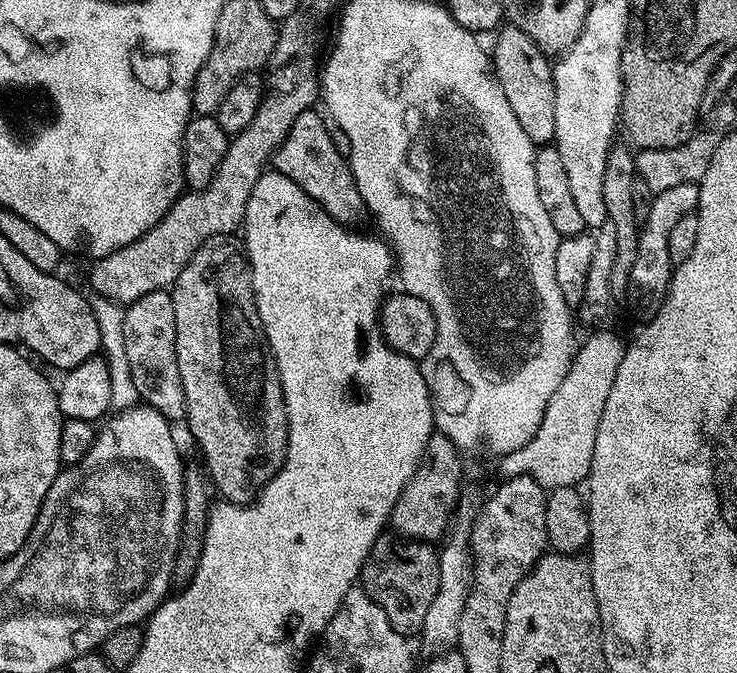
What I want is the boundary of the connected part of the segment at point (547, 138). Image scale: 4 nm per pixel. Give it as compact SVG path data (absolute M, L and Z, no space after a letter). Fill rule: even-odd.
M519 26L501 27L495 33L496 41L490 47L490 68L496 78L496 84L502 86L504 100L510 102L512 116L518 118L518 126L526 130L529 141L533 145L543 146L551 144L556 139L554 130L554 82L552 81L552 64L549 57L538 46L530 34L526 34Z

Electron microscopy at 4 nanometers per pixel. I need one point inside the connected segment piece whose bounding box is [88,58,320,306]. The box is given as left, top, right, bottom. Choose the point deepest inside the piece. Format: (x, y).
(151, 263)

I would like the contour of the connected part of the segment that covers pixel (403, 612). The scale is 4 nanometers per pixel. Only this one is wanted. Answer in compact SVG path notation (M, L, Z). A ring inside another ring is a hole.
M381 534L372 543L370 554L360 571L359 583L364 592L390 618L390 626L405 638L415 637L426 622L426 614L438 594L440 557L431 543L405 540L395 534Z

